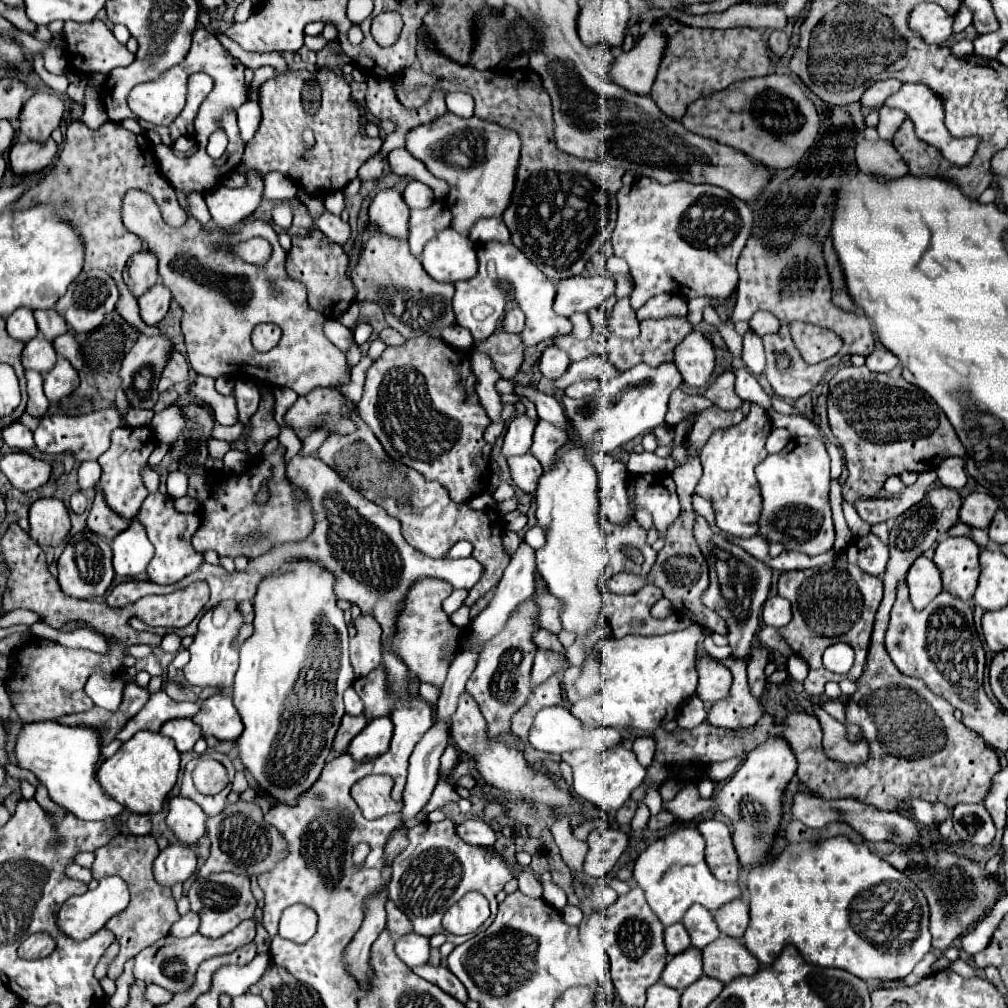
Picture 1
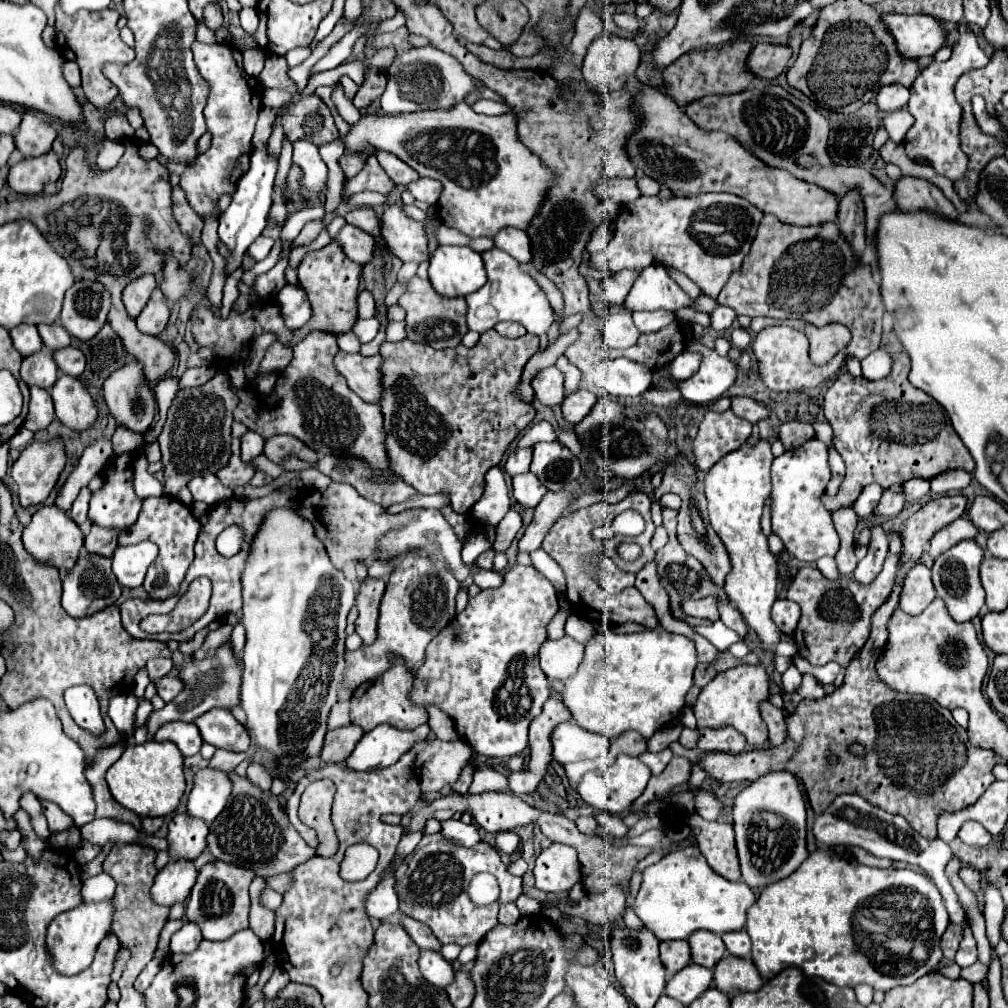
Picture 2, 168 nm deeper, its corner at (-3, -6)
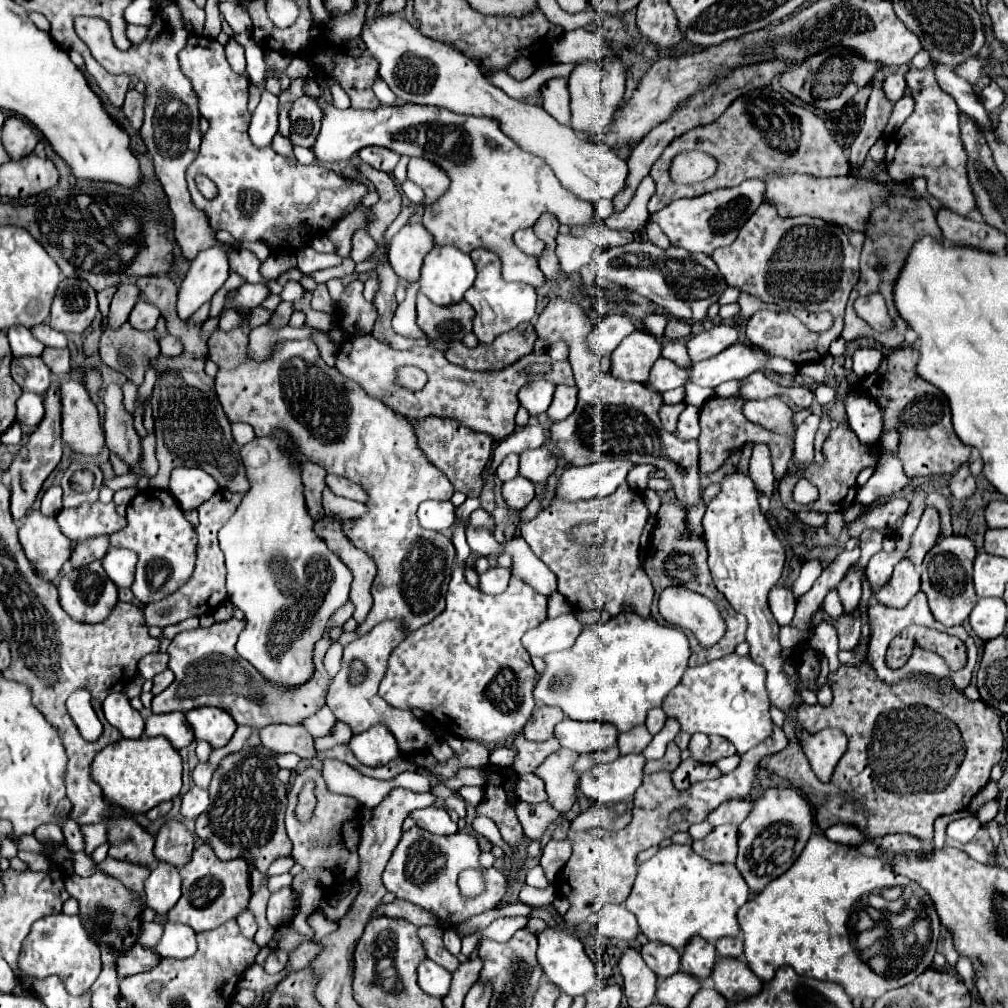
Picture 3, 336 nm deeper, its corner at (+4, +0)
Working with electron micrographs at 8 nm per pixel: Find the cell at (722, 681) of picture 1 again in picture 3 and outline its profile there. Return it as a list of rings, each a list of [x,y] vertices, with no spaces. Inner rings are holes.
[[[727,654],[723,658],[717,658],[713,662],[707,662],[697,668],[687,668],[681,682],[667,694],[663,702],[663,710],[669,718],[675,718],[681,724],[681,730],[687,734],[717,734],[727,738],[735,748],[737,754],[745,754],[749,748],[761,744],[773,734],[773,720],[769,714],[771,700],[765,688],[765,668],[755,664],[751,656],[739,656],[739,654]]]

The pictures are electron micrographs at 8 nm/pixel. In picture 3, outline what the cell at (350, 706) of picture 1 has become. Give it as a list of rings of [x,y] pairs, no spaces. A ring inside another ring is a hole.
[[[323,706],[313,716],[305,718],[303,720],[303,726],[307,728],[307,732],[313,738],[319,738],[319,736],[325,736],[329,732],[329,728],[333,728],[335,722],[337,722],[337,718],[333,716],[333,712],[329,712],[329,706]]]

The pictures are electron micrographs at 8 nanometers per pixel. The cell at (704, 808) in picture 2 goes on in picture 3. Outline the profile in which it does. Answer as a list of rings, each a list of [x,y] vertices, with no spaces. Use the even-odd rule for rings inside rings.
[[[731,800],[727,802],[725,806],[713,810],[713,814],[709,814],[709,822],[713,826],[721,826],[721,824],[741,824],[749,812],[753,808],[753,802],[747,802],[747,800]]]

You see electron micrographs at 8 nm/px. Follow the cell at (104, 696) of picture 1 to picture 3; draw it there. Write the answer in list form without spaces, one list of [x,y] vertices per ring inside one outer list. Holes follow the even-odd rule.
[[[119,692],[119,694],[109,694],[103,700],[103,714],[111,726],[115,726],[125,738],[141,738],[145,722],[141,714],[131,708],[129,698]]]

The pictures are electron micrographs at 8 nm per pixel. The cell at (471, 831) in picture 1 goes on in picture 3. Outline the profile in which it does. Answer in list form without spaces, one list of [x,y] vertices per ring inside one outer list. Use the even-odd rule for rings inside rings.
[[[431,806],[431,808],[421,808],[415,812],[409,812],[409,816],[415,820],[415,824],[431,834],[439,834],[439,836],[447,836],[447,834],[455,834],[457,824],[449,818],[445,808],[439,806]]]

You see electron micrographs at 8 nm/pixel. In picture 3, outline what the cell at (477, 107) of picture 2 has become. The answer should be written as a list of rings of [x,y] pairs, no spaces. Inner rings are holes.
[[[577,63],[551,64],[538,68],[529,78],[517,81],[505,71],[492,74],[493,83],[502,83],[502,90],[515,99],[536,95],[541,86],[554,77],[568,78]]]

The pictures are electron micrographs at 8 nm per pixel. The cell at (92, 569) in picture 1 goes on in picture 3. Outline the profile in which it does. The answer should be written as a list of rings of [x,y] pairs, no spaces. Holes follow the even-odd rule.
[[[93,562],[85,568],[73,568],[71,572],[67,572],[61,578],[59,584],[59,602],[63,606],[63,610],[79,622],[101,622],[109,616],[109,612],[113,610],[113,606],[119,602],[117,600],[117,586],[109,580],[109,576],[105,576],[105,570],[101,566],[101,562]]]

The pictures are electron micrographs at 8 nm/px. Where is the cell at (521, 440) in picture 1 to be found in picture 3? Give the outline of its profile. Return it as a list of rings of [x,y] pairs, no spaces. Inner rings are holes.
[[[509,454],[501,464],[499,468],[495,470],[495,476],[501,480],[501,482],[507,482],[507,480],[513,480],[519,472],[519,456],[517,454]]]

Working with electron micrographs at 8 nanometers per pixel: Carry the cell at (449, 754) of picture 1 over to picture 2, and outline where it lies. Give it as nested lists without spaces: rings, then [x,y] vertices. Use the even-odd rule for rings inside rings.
[[[428,704],[428,716],[430,716],[428,726],[436,732],[436,736],[438,736],[440,740],[448,740],[448,742],[450,742],[450,740],[460,738],[458,732],[454,730],[452,720],[448,718],[448,714],[444,714],[436,704]]]

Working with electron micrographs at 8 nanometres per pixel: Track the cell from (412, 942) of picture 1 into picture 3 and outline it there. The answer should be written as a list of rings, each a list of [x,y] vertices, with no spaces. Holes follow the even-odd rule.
[[[423,960],[419,964],[419,986],[425,988],[425,992],[433,998],[445,998],[451,986],[451,974],[435,964],[433,960]]]

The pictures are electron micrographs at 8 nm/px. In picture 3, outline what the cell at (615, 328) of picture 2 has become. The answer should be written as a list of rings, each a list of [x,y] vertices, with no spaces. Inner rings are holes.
[[[619,314],[605,316],[601,324],[589,334],[587,346],[599,358],[611,356],[611,352],[619,346],[619,342],[633,330],[635,326],[627,316],[619,316]]]

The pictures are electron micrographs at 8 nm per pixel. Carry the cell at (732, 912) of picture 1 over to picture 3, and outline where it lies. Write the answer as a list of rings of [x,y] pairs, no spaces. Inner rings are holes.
[[[721,938],[715,942],[715,948],[719,956],[729,956],[729,958],[739,958],[743,956],[743,938]]]

